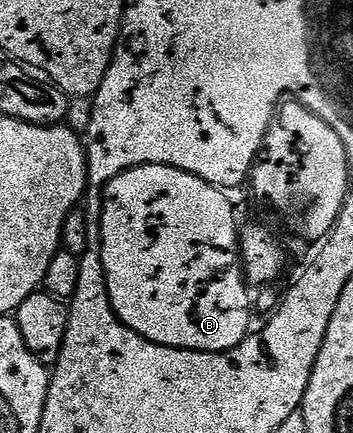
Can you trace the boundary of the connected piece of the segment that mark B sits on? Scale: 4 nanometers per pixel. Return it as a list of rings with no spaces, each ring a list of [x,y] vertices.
[[[150,165],[131,167],[114,177],[104,188],[104,208],[100,210],[100,252],[102,265],[106,273],[108,296],[112,302],[114,313],[134,333],[154,341],[158,345],[177,347],[187,351],[229,351],[240,346],[243,339],[250,334],[248,326],[252,323],[252,303],[248,300],[249,284],[245,280],[241,266],[240,235],[241,228],[236,225],[236,211],[227,199],[225,192],[212,183],[202,181],[202,177],[186,173],[182,169],[174,169],[166,165]]]

